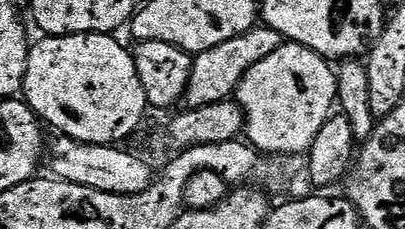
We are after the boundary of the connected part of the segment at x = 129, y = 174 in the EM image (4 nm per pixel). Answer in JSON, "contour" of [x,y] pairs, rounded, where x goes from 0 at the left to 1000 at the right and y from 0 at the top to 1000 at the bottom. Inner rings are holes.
{"contour":[[[138,598],[116,646],[114,729],[141,782],[160,782],[193,808],[212,808],[222,825],[242,825],[252,843],[291,843],[328,852],[351,843],[380,790],[375,729],[356,694],[323,677],[296,633],[259,633],[254,624],[195,624],[188,607]]]}

